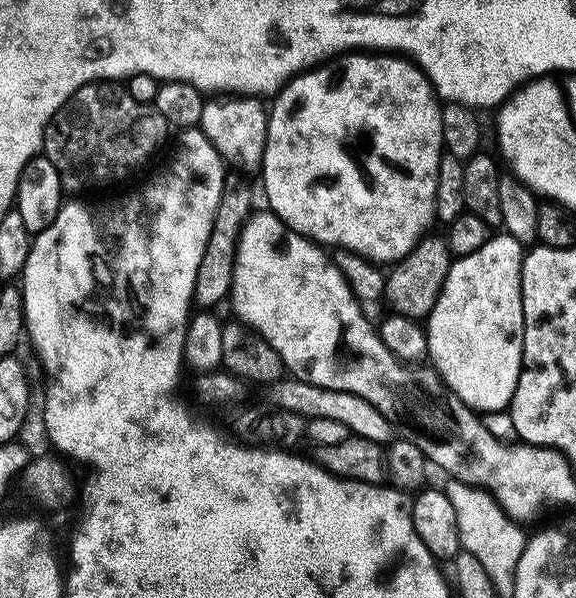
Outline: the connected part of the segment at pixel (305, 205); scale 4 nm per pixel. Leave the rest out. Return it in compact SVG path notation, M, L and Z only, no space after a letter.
M348 52L342 56L336 57L330 64L320 64L313 70L296 74L278 94L274 95L273 101L270 103L269 113L267 115L267 143L265 144L265 156L263 157L263 169L261 177L263 177L263 194L267 197L266 205L272 214L276 214L279 219L285 223L287 229L303 235L305 238L311 239L316 244L322 244L327 248L338 248L341 250L351 250L354 254L361 255L362 258L369 258L376 264L394 264L399 259L404 258L410 250L428 233L427 230L431 226L431 222L436 221L435 217L435 197L437 196L437 168L441 164L443 155L443 129L441 128L441 102L435 93L435 89L431 87L431 82L427 79L427 75L415 65L414 62L403 56L380 56L375 52Z

